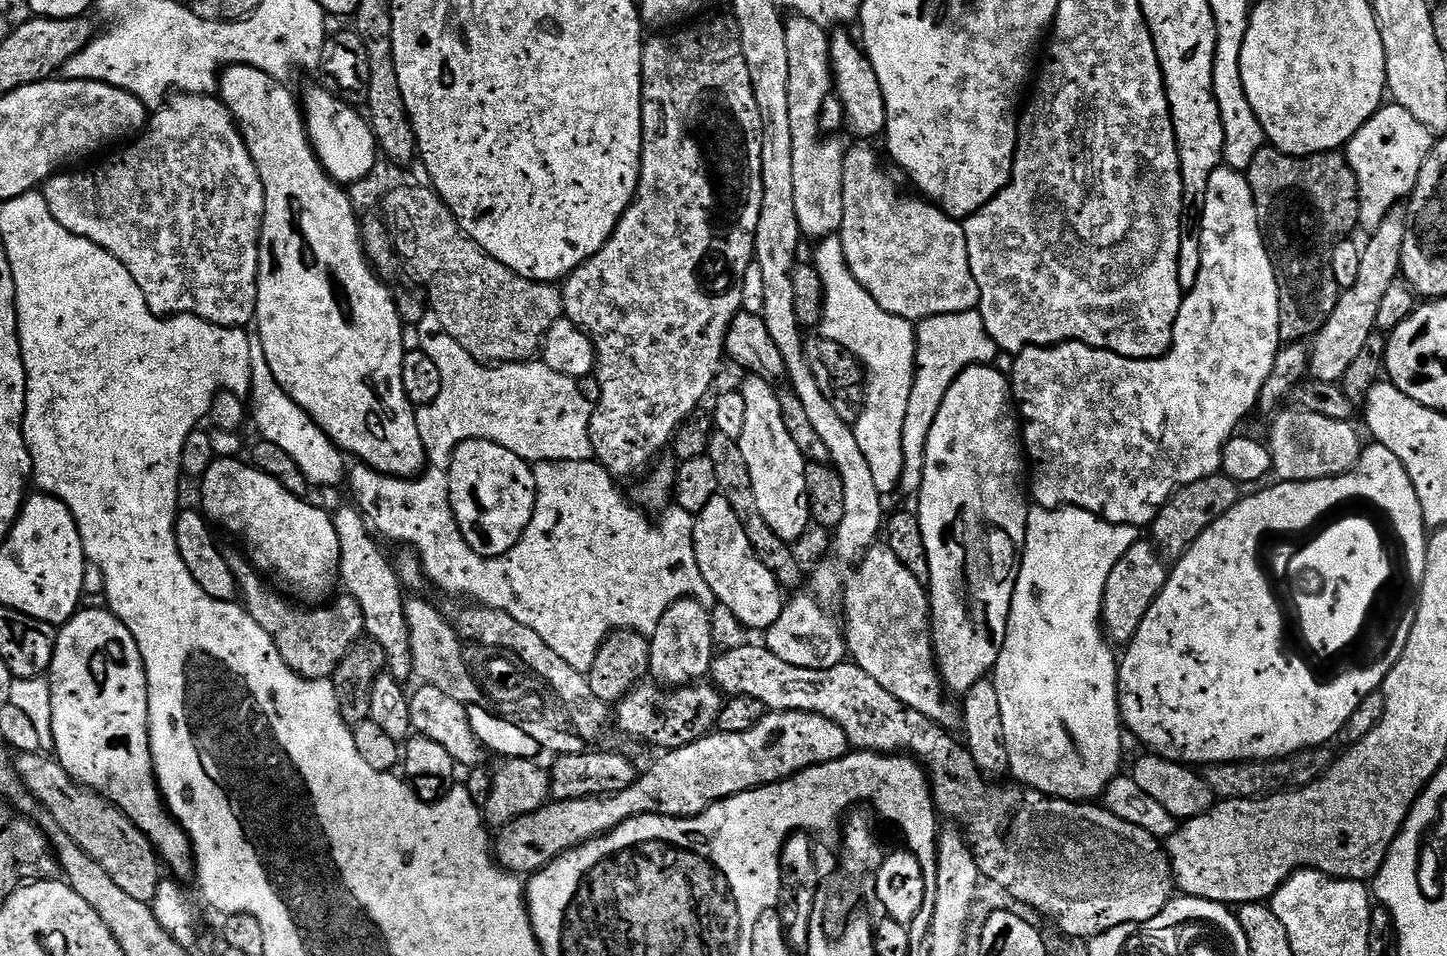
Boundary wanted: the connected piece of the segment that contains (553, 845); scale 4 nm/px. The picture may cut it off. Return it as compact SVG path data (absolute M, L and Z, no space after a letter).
M769 711L762 722L758 722L754 730L746 730L746 734L726 734L716 730L701 740L695 740L693 744L665 751L661 760L653 762L649 772L641 771L634 783L618 794L578 800L552 800L544 807L504 825L499 829L497 836L500 837L494 840L494 856L507 872L535 874L552 860L557 860L562 853L569 852L587 840L597 840L636 816L700 816L710 804L725 800L727 796L751 792L753 788L764 788L767 784L778 784L807 768L841 760L849 751L850 745L842 726L830 718L820 716L817 712Z

